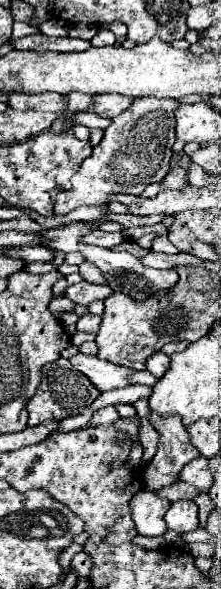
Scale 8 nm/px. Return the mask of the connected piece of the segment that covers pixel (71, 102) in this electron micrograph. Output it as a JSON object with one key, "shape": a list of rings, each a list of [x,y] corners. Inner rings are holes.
{"shape":[[[71,92],[65,96],[68,100],[67,110],[70,114],[77,114],[78,112],[86,112],[88,106],[92,104],[92,96],[90,94],[83,94],[79,92]]]}

